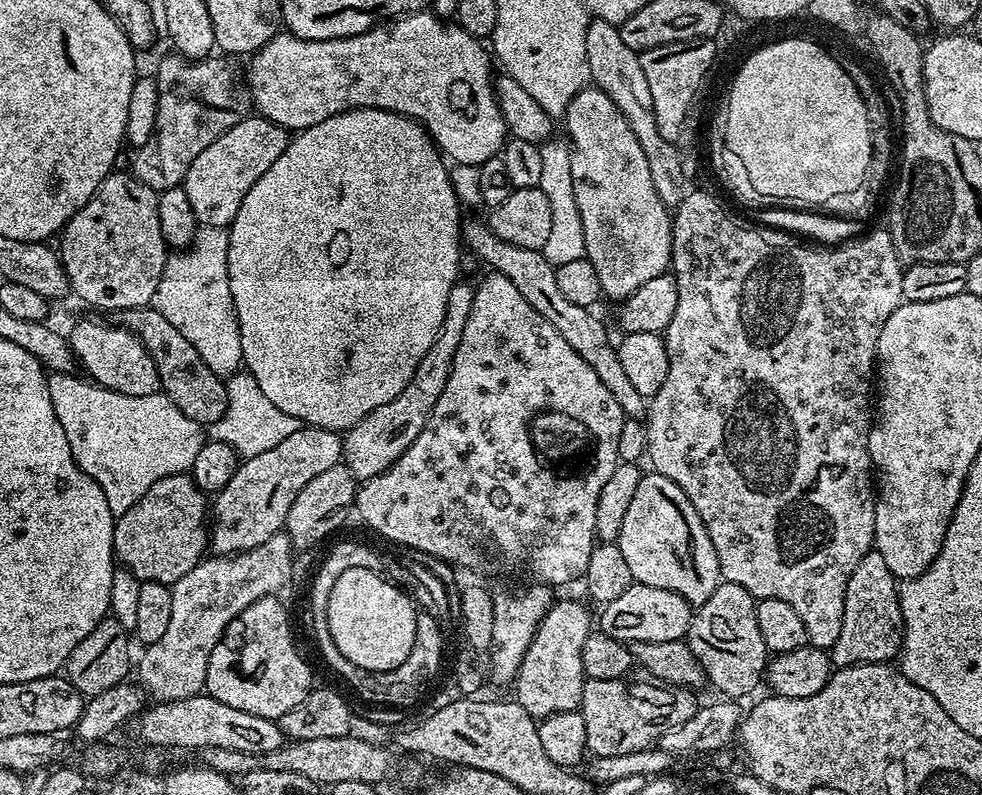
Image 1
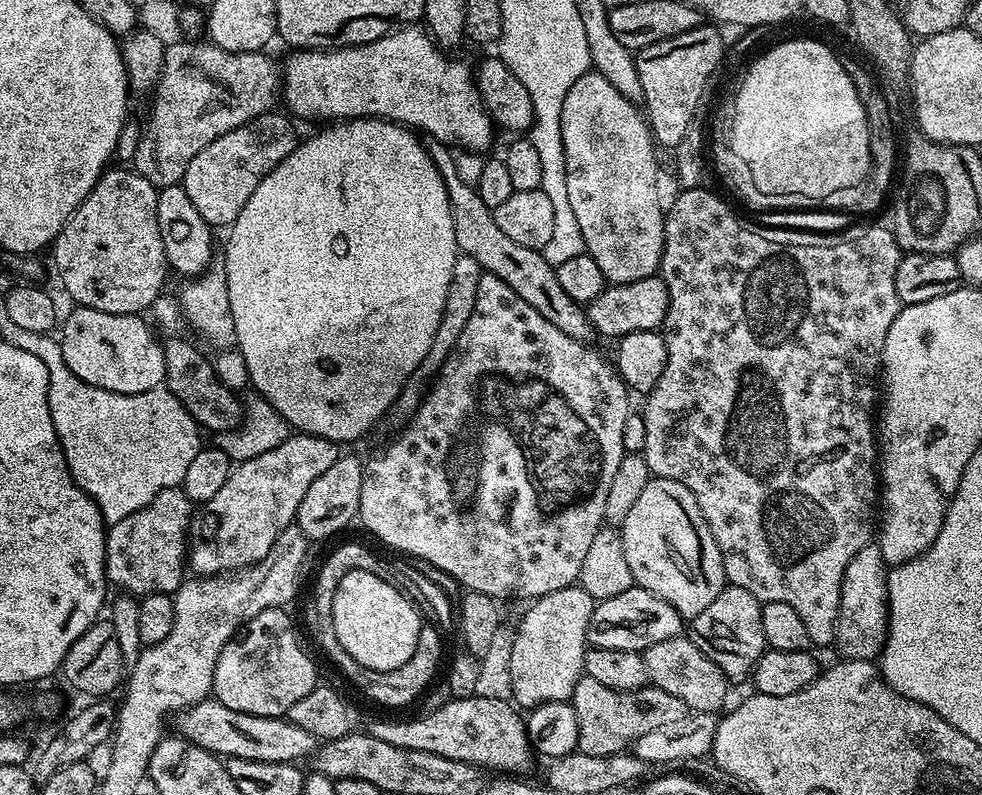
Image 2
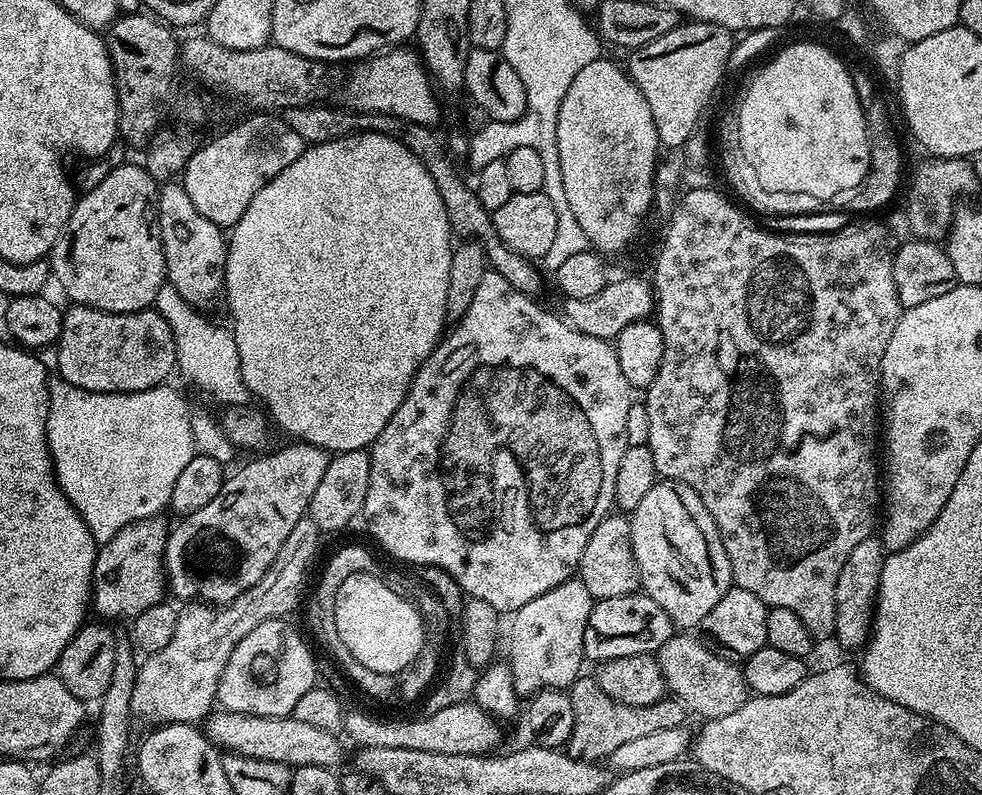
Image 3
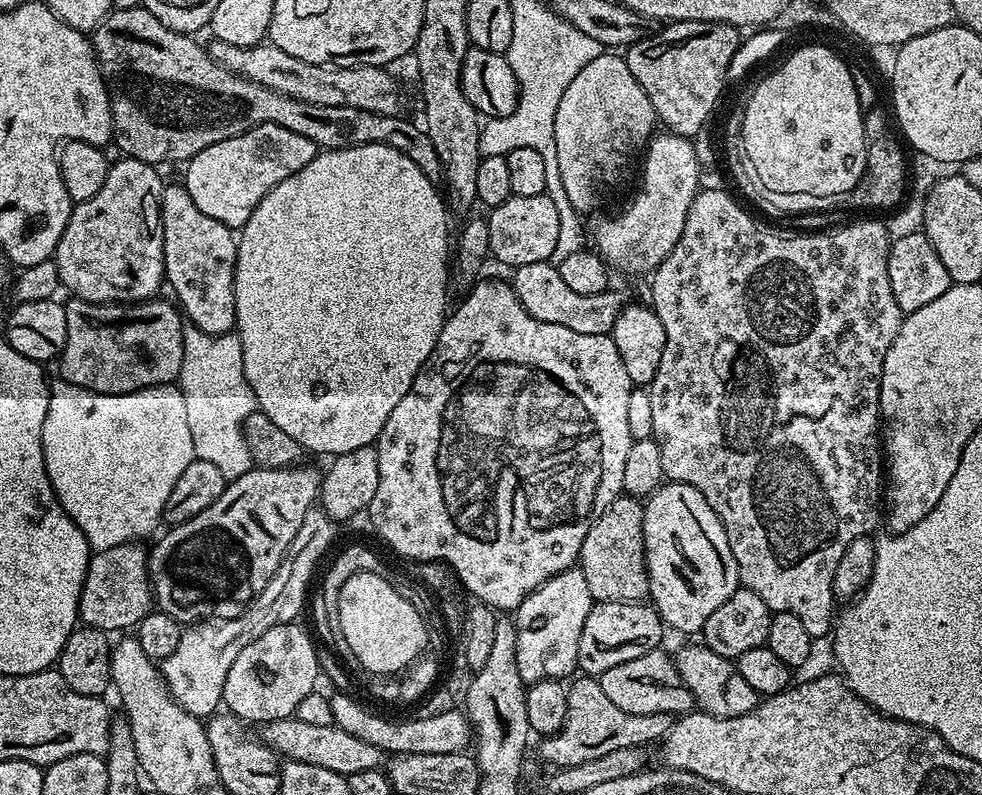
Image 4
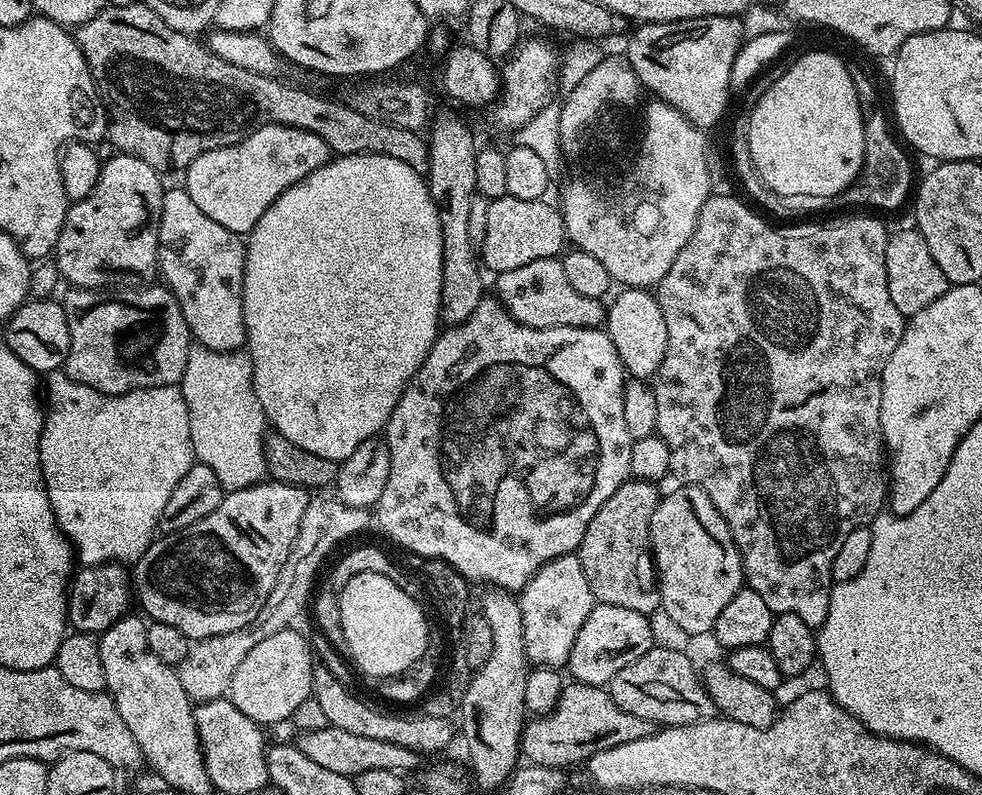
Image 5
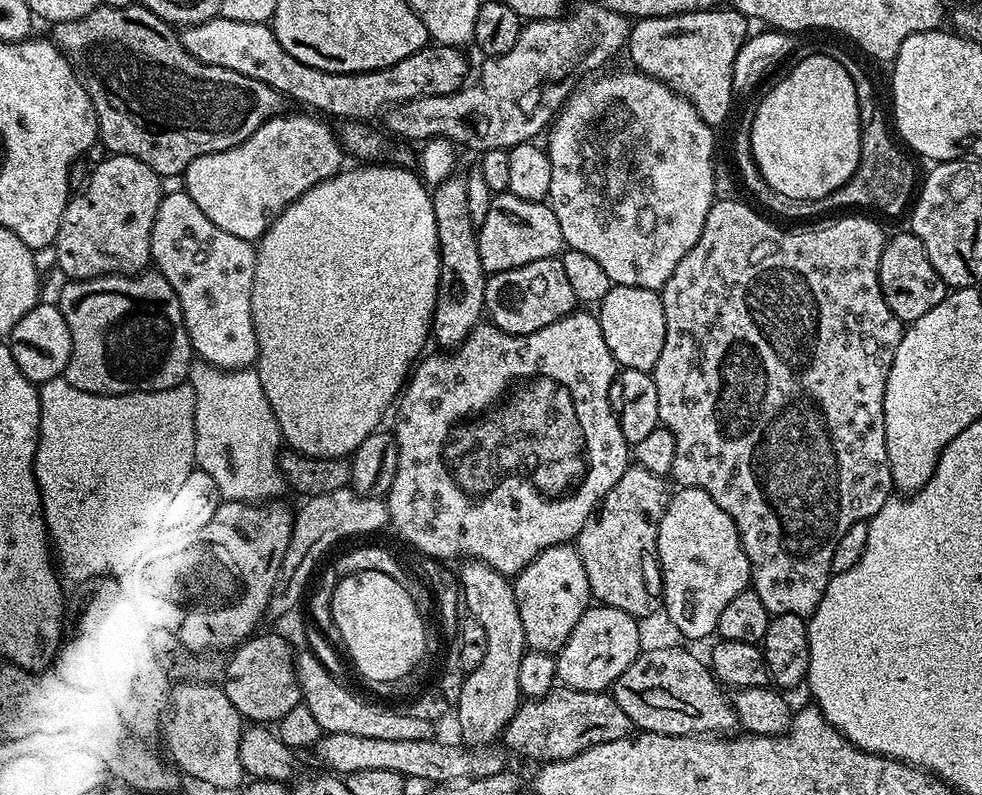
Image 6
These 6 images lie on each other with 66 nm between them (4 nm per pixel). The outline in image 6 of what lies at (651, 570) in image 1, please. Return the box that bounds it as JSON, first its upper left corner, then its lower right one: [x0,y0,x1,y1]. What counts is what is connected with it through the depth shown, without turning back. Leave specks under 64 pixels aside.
[656,488,752,641]

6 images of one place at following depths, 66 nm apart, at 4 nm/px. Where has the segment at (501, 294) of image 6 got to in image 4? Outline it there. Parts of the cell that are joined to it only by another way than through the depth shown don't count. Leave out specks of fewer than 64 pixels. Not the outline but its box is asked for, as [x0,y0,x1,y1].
[510,260,626,335]

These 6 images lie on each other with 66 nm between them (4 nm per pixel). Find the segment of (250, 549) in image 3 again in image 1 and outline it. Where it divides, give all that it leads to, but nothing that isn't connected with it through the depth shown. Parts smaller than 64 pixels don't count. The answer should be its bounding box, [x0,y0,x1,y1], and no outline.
[210,426,343,556]

